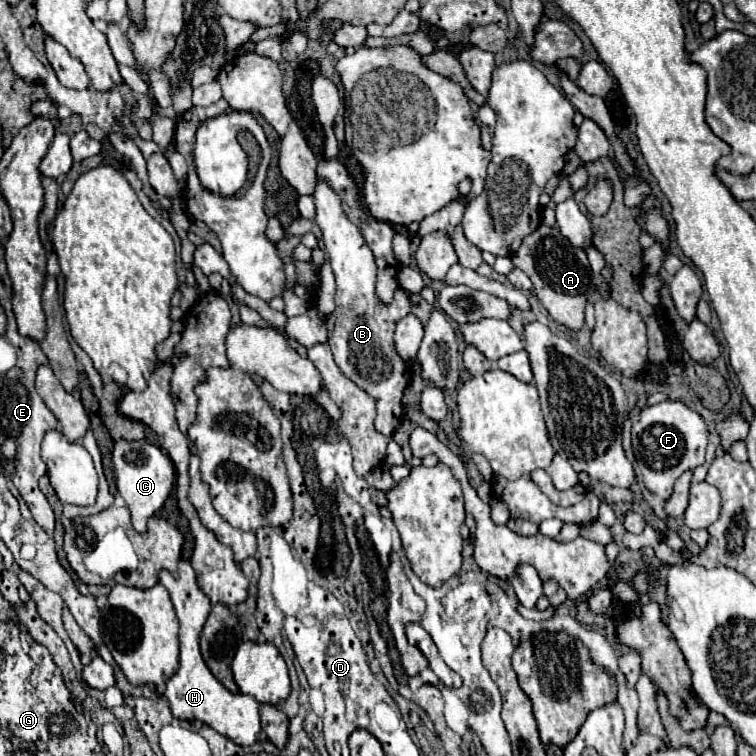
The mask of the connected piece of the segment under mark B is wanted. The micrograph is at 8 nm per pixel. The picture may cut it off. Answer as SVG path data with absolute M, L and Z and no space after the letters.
M327 181L315 183L315 221L323 231L325 251L337 279L337 309L325 319L329 331L329 347L339 369L377 399L377 431L391 435L403 421L403 391L409 383L409 363L403 361L393 343L393 331L401 317L411 313L409 293L399 289L389 305L381 303L375 295L377 265L375 257L365 243L361 231L347 219L341 197Z

